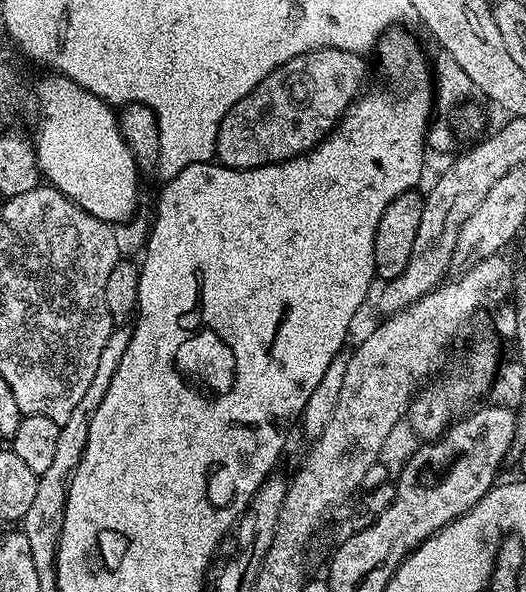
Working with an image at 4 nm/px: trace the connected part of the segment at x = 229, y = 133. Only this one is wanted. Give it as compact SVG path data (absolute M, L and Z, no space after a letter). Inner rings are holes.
M320 48L301 52L280 65L261 84L256 85L253 92L246 94L242 102L228 111L218 130L215 159L225 168L261 168L267 164L283 164L285 160L292 160L315 148L344 119L345 112L361 95L364 61L363 55L340 49Z

